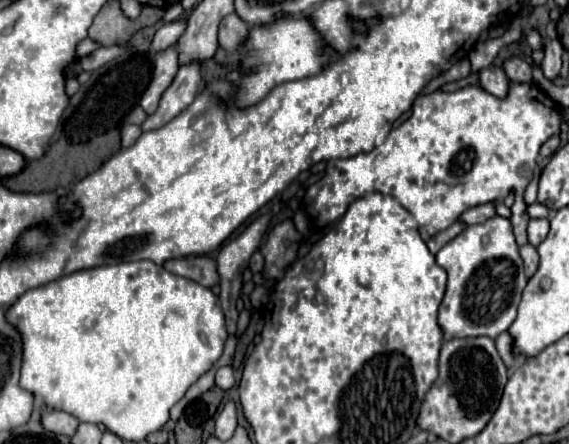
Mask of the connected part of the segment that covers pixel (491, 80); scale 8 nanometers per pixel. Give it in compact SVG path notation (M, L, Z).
M485 67L479 71L479 79L481 79L481 87L485 91L489 91L491 95L499 97L499 99L505 99L507 93L509 93L509 79L505 75L503 69L499 67Z

